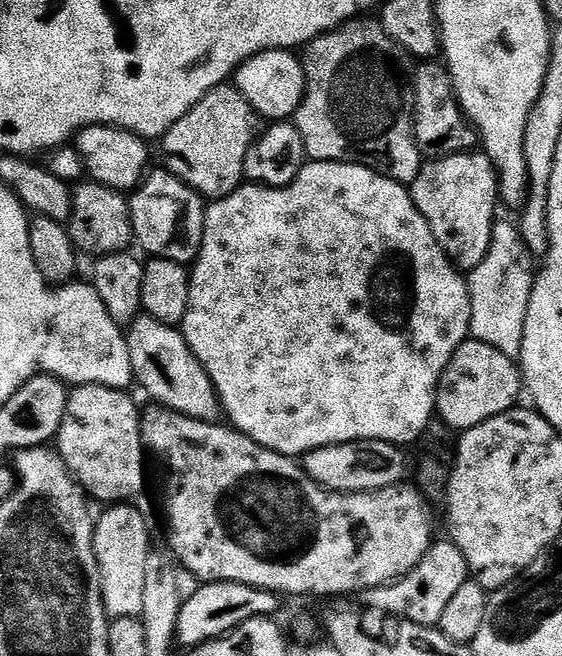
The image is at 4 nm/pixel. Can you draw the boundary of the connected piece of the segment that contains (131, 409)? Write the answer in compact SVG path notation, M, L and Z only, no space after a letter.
M82 384L73 387L68 397L68 405L66 406L64 421L60 427L60 435L57 436L54 441L55 447L60 453L60 457L64 459L66 466L71 470L72 475L76 477L81 489L83 489L91 499L93 496L96 500L105 500L103 503L108 506L131 501L131 496L138 495L144 488L144 456L146 457L146 449L144 447L144 435L140 429L140 418L142 412L139 407L136 409L135 402L127 396L128 394L127 391L119 388L107 388L101 384Z

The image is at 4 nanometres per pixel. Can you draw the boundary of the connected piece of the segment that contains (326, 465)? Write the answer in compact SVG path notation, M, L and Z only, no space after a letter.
M359 440L319 448L303 457L304 473L314 483L329 492L377 492L383 488L392 488L409 475L410 464L404 457L405 449L388 440Z

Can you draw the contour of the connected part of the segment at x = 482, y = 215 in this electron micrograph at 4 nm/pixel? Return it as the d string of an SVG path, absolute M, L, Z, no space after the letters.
M473 150L429 159L410 191L414 206L434 230L434 238L438 238L438 246L442 246L448 259L461 270L476 268L490 250L492 228L498 221L498 177L491 158Z

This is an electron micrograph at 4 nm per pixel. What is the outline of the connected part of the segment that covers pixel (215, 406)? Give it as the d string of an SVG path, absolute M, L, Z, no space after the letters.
M141 314L136 317L133 324L127 325L126 339L130 350L130 366L135 383L144 387L144 392L149 396L149 401L157 405L172 409L173 412L180 412L192 420L206 420L216 422L221 419L222 409L220 406L220 396L216 392L214 382L208 376L208 371L198 362L198 358L190 350L186 342L183 331L179 327L171 324L158 322L154 317Z

